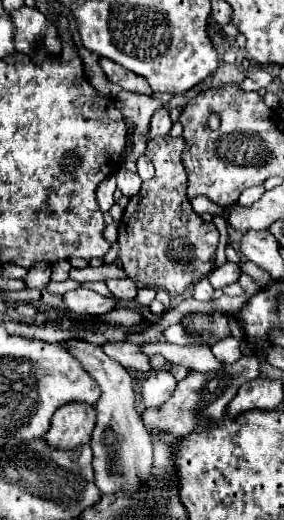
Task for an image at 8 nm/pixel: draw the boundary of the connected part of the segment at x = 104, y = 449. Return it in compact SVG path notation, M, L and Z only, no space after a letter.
M68 340L62 344L82 364L82 368L100 384L102 390L102 396L94 406L96 428L90 440L90 448L94 452L92 464L96 474L96 486L100 488L102 494L114 496L116 492L124 492L126 496L134 496L138 494L138 490L142 490L142 482L146 482L152 476L152 440L134 406L136 396L134 396L132 378L126 368L106 358L100 346L82 340Z

